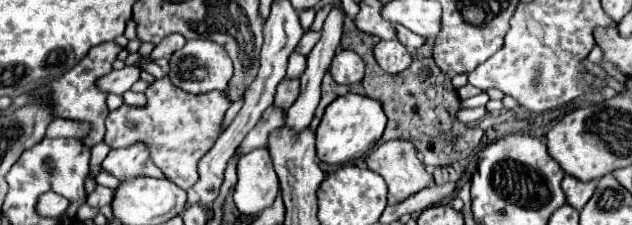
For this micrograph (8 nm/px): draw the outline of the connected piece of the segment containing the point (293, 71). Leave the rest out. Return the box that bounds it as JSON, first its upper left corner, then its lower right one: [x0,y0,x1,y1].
[286,51,306,79]

